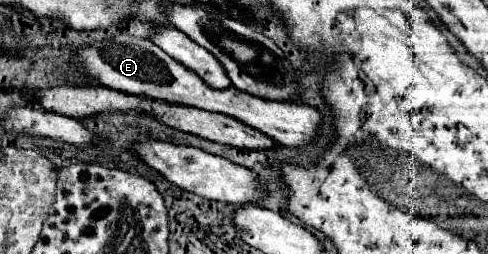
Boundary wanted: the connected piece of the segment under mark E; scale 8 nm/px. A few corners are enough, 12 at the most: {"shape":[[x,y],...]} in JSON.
{"shape":[[151,40],[77,52],[103,86],[233,116],[305,148],[323,114],[209,88]]}

